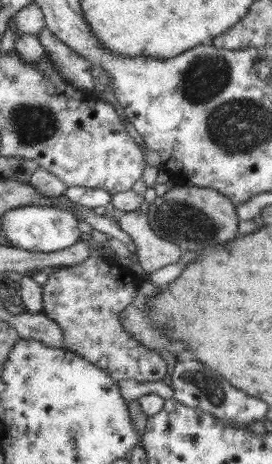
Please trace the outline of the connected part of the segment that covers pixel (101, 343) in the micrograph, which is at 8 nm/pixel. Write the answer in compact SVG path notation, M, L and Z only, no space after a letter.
M92 243L92 256L86 262L48 271L43 287L43 308L48 318L55 320L64 331L66 348L82 355L86 360L103 368L116 380L132 379L138 382L167 380L168 364L158 351L142 344L122 326L121 312L137 297L142 277L136 277L130 267L118 267L114 259L104 257L101 246Z

